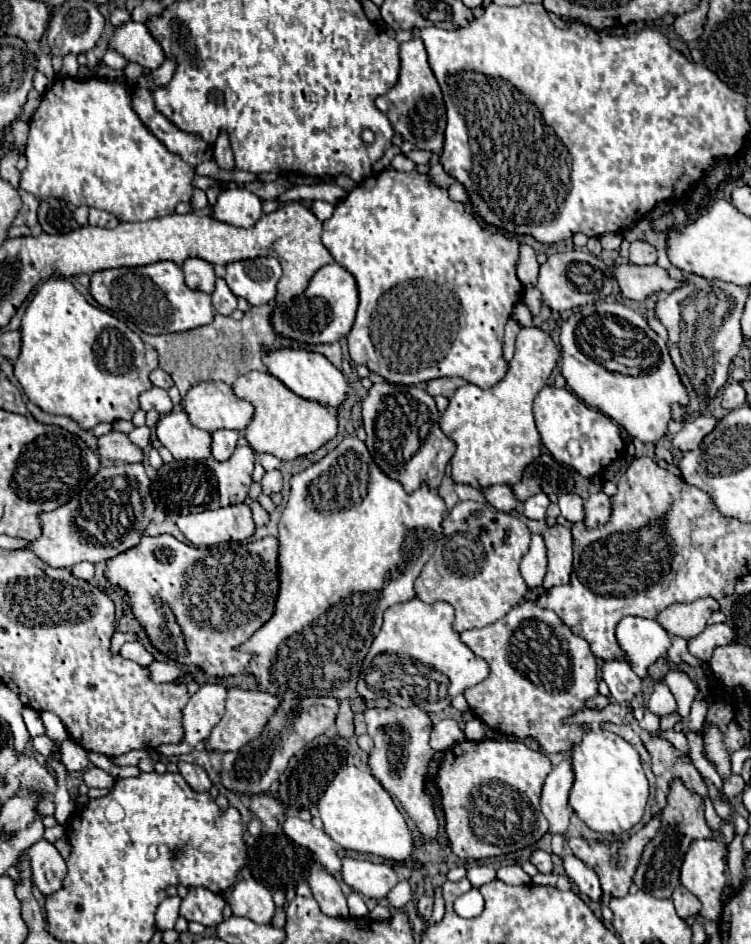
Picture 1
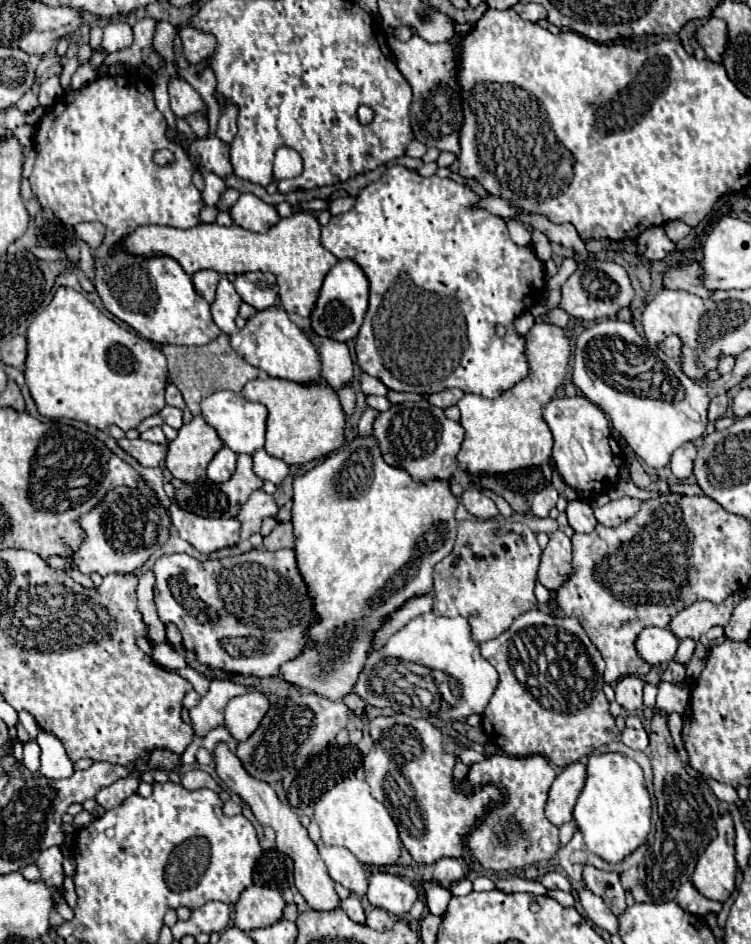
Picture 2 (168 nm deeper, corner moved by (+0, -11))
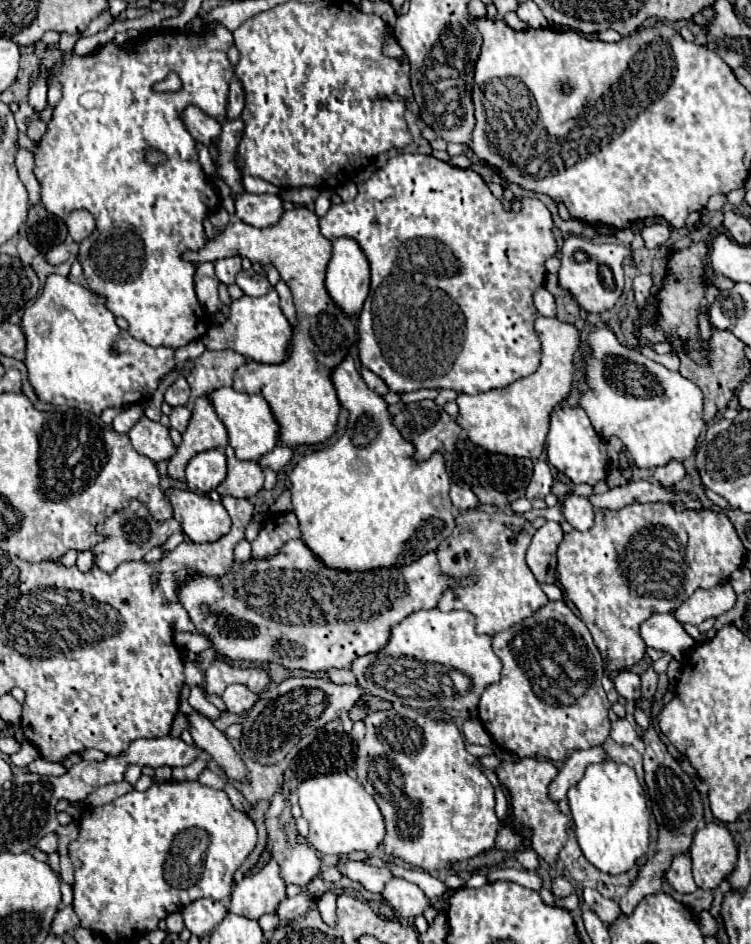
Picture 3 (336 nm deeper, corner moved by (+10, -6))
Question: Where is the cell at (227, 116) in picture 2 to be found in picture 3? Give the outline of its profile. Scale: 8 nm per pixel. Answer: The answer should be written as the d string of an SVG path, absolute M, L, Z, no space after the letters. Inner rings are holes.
M233 78L233 80L231 80L231 86L229 86L227 118L229 118L229 120L235 120L235 116L239 116L239 114L241 114L243 104L245 104L245 94L243 94L243 88L241 88L239 80L237 80L237 78Z

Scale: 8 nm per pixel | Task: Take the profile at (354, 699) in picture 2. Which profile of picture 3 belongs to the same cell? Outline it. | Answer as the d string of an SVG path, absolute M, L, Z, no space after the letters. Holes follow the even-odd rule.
M329 670L329 680L333 684L355 684L355 676L351 670Z

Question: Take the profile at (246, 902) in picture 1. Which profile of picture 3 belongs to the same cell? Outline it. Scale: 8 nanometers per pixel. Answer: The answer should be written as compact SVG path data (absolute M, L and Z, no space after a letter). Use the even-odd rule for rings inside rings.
M271 858L259 874L247 876L235 884L229 912L259 920L263 914L273 914L285 898L285 884L279 876L279 864Z

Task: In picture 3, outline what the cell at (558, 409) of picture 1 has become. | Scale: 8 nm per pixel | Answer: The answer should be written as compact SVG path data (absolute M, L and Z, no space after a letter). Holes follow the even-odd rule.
M555 406L551 412L551 428L547 436L547 462L563 472L575 484L595 486L607 478L609 460L603 438L595 432L587 412L581 406Z

